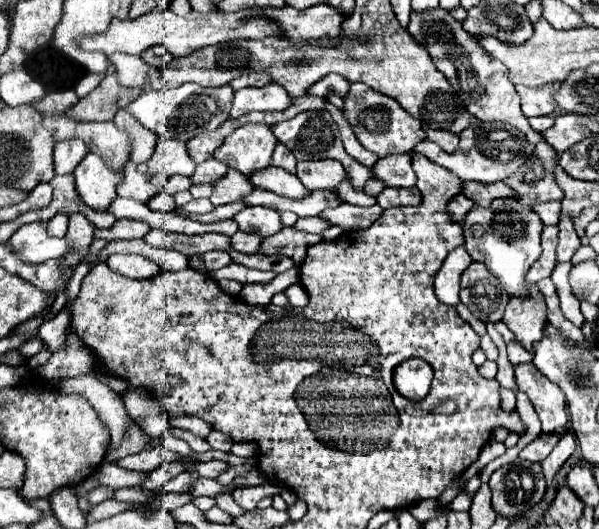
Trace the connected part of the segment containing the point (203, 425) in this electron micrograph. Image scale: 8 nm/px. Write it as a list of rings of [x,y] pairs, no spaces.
[[[190,415],[170,418],[170,424],[176,428],[195,433],[203,438],[206,438],[210,434],[210,430],[212,430],[212,426],[208,422]]]

